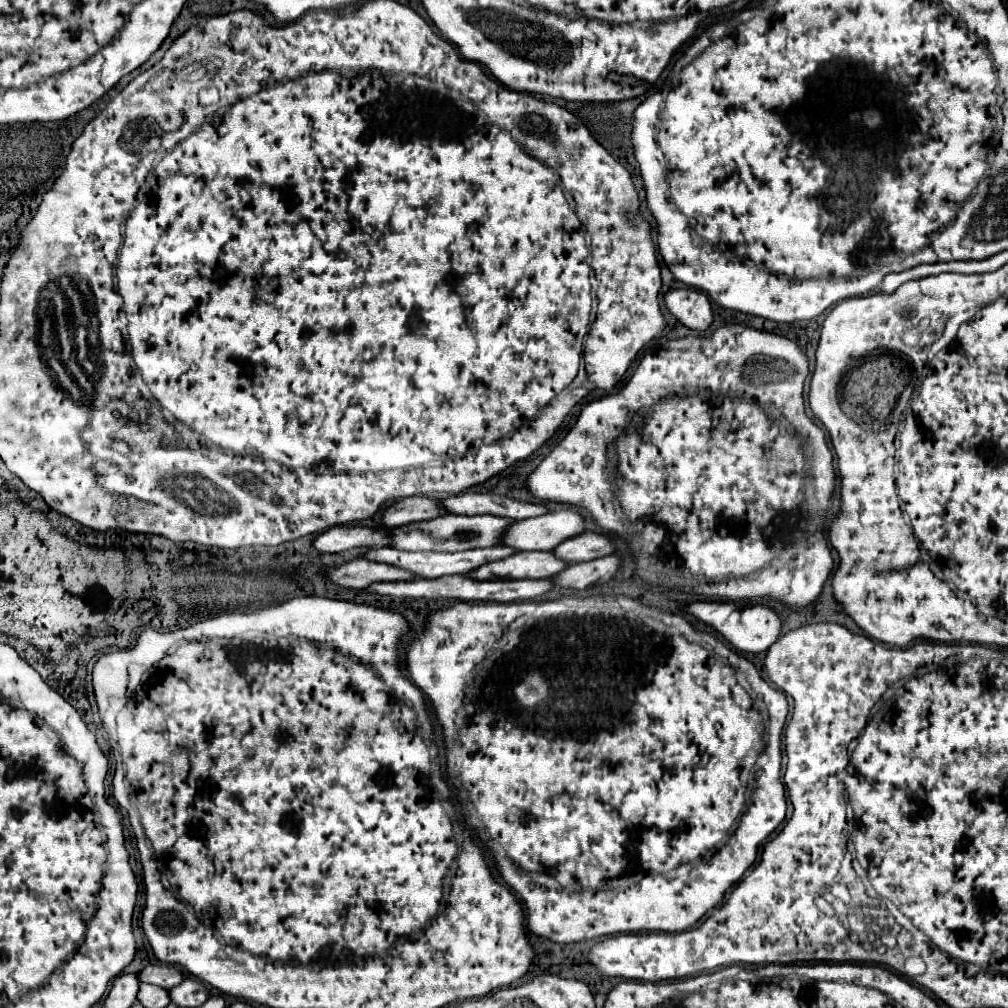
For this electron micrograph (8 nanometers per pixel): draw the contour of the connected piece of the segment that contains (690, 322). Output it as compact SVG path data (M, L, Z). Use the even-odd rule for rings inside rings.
M676 288L664 294L664 304L672 316L696 332L704 332L712 324L710 300L694 288Z

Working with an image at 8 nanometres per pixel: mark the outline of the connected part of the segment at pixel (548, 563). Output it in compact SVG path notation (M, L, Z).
M518 552L504 560L482 564L468 572L474 580L496 580L496 578L550 578L564 570L568 564L558 560L552 552Z

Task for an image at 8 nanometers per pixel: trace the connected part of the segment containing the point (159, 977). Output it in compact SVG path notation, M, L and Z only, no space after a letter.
M146 966L140 974L138 974L138 980L144 982L144 984L156 984L156 986L162 986L166 990L178 986L184 978L180 974L180 970L176 970L174 966Z

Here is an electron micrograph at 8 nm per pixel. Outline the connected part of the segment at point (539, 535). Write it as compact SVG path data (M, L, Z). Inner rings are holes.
M560 508L538 518L512 522L504 530L500 544L516 550L552 550L582 530L584 518L572 508Z

